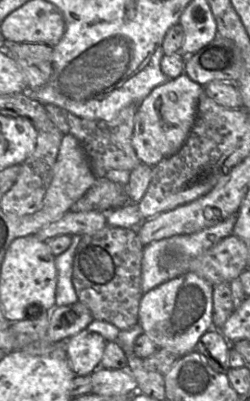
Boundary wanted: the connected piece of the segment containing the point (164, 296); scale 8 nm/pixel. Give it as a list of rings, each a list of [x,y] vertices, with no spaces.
[[[188,272],[143,294],[138,324],[150,340],[178,358],[195,350],[199,339],[213,328],[213,285]]]

